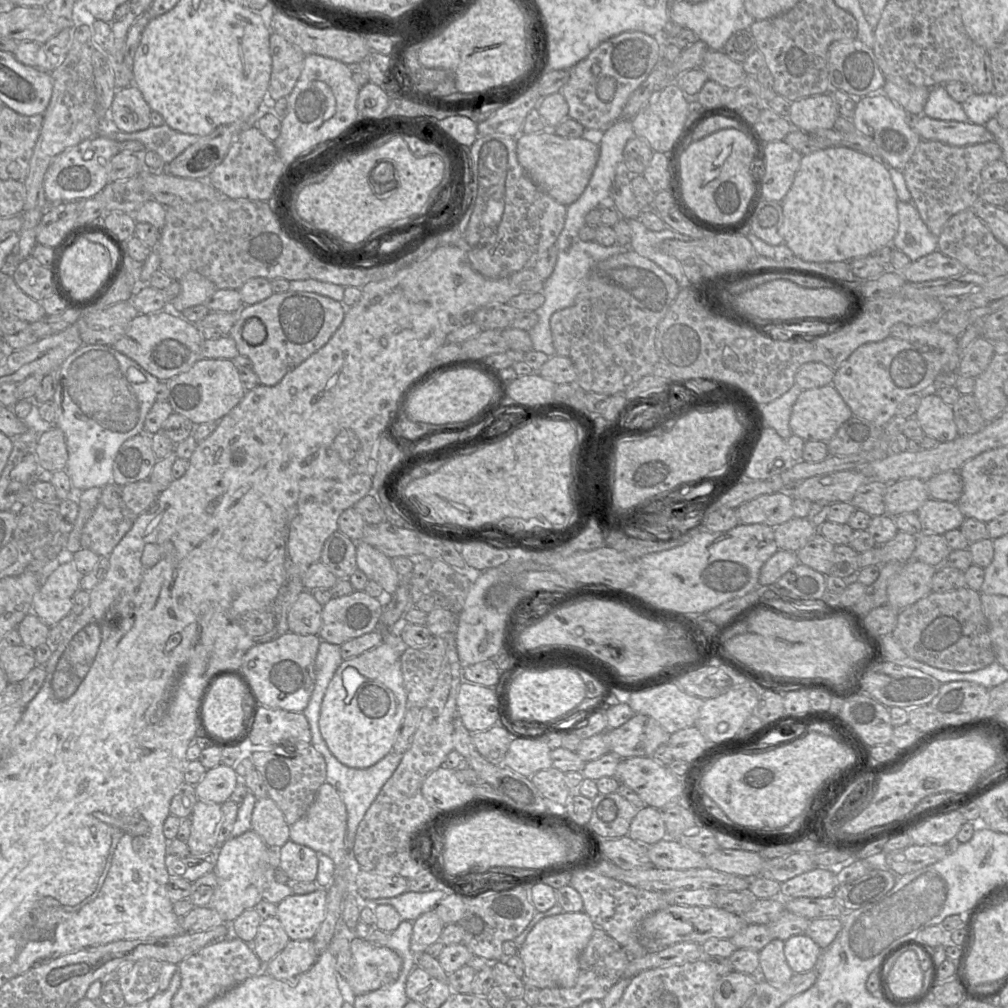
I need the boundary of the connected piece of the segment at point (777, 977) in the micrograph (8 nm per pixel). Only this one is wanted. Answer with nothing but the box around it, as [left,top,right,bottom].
[758,939,794,985]

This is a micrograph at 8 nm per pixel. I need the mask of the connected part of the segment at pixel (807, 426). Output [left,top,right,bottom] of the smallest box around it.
[789,384,852,442]

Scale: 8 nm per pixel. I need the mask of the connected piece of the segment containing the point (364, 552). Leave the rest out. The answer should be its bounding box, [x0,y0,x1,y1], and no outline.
[356,541,401,595]

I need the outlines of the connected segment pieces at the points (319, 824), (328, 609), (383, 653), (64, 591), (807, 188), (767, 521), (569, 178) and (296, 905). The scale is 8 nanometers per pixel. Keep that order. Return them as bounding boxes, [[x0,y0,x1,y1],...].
[[289,782,355,893],[321,590,382,645],[320,642,408,767],[32,560,81,627],[781,146,899,262],[735,491,794,526],[517,129,599,206],[276,888,327,940]]

